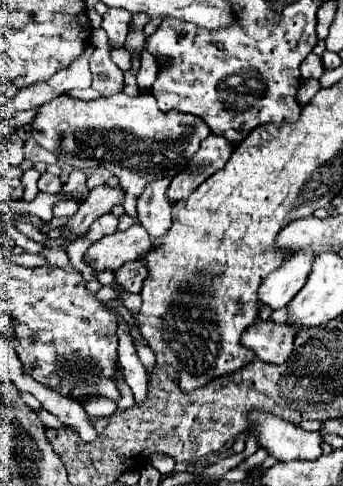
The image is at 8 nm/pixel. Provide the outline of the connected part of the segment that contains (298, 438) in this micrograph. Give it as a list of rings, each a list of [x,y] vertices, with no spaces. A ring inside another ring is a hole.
[[[251,412],[249,430],[259,438],[259,444],[281,462],[317,460],[321,452],[319,432],[305,432],[267,412]]]

